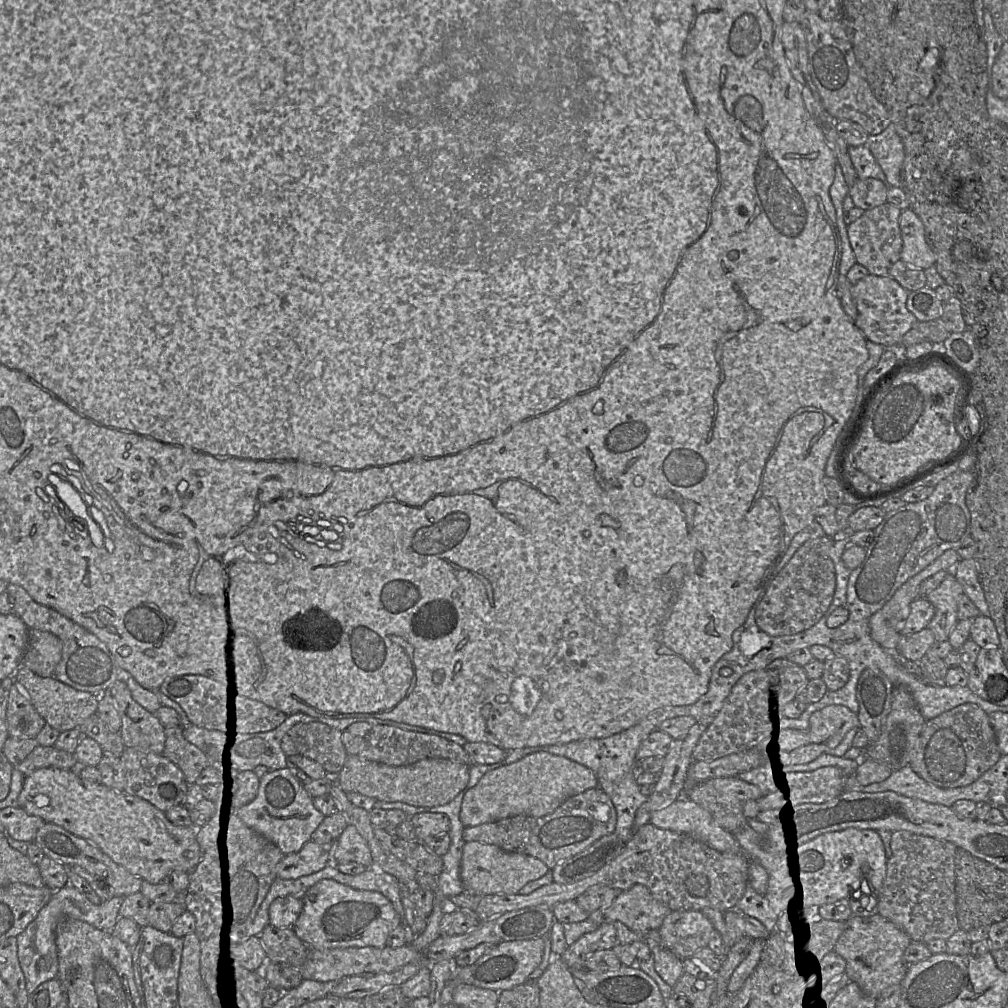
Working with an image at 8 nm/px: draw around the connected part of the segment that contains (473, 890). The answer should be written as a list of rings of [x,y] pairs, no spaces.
[[[469,841],[465,843],[462,852],[460,879],[464,892],[473,895],[519,894],[528,882],[541,878],[548,871],[547,865],[530,855],[508,852],[492,844]]]

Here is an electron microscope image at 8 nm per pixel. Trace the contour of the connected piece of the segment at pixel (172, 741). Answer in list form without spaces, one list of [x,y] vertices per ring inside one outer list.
[[[164,727],[165,747],[162,755],[178,766],[186,782],[192,784],[208,765],[208,758],[198,747],[184,738],[182,728]]]

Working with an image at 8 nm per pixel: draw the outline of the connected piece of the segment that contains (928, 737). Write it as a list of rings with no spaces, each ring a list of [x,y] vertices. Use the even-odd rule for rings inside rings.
[[[965,703],[943,712],[931,720],[926,720],[910,753],[908,765],[916,774],[929,783],[941,788],[957,788],[975,782],[983,773],[996,764],[1001,754],[988,714],[976,704]]]

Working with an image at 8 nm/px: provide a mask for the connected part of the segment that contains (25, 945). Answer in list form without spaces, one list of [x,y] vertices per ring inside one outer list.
[[[66,885],[54,891],[50,901],[40,910],[38,916],[17,937],[18,959],[25,976],[26,991],[29,994],[42,983],[55,979],[58,974],[58,954],[56,946],[56,929],[64,919],[84,921],[102,931],[112,931],[119,916],[119,908],[125,897],[116,896],[95,905],[82,893]]]

